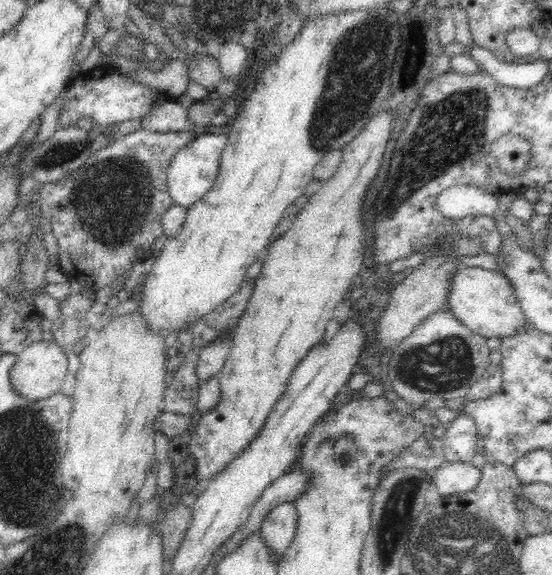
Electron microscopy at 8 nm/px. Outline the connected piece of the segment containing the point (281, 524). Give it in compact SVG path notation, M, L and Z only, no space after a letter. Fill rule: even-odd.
M281 501L264 516L259 529L265 543L275 551L277 558L283 556L295 538L297 518L299 513L293 501Z

